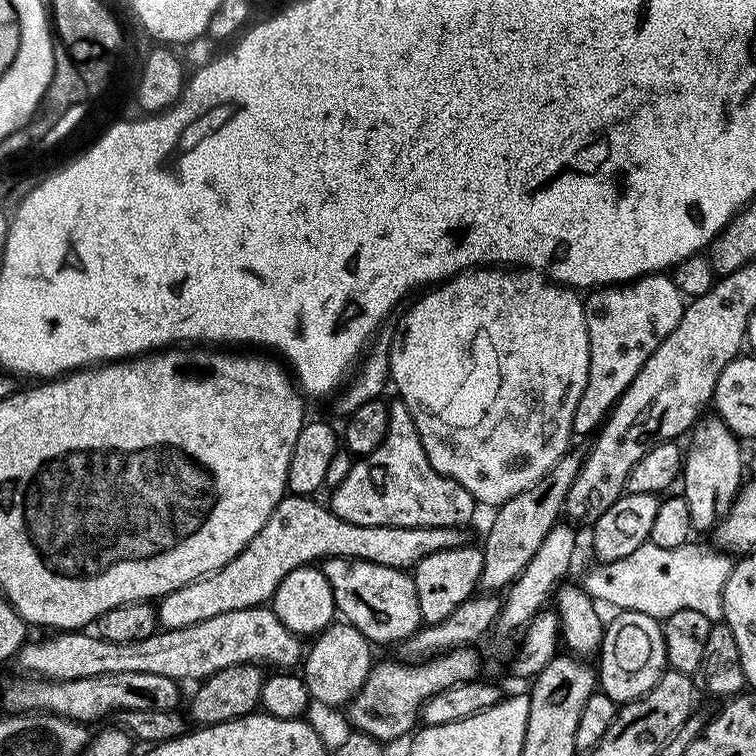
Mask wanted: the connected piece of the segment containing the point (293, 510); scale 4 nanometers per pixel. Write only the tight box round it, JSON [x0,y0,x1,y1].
[159,494,469,630]

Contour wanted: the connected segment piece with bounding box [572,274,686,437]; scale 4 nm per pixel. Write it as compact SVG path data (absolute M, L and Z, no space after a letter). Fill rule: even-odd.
M653 274L619 286L601 286L589 291L583 297L584 313L586 314L586 330L590 342L590 366L588 367L588 381L586 390L582 390L582 398L578 398L578 410L574 410L572 431L577 437L591 437L600 425L608 418L617 402L622 398L626 386L638 378L638 370L658 350L658 346L678 326L684 313L686 297L678 290L671 275Z

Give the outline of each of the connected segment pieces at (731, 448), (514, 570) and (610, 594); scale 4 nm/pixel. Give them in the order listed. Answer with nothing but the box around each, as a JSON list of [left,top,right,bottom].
[[682,414,745,533],[480,450,581,589],[582,542,734,622]]

